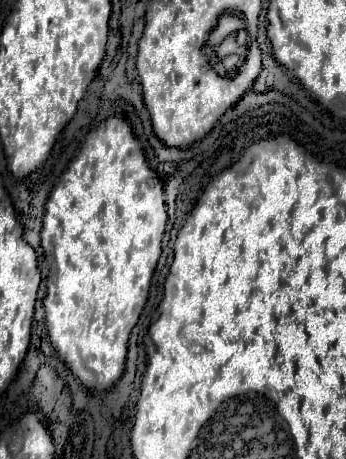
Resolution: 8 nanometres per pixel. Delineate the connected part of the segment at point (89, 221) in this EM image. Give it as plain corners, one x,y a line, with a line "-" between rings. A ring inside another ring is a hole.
106,118
86,136
80,154
52,188
40,232
46,262
50,266
44,298
48,336
70,372
88,390
108,390
124,374
128,338
148,300
152,272
162,254
166,220
164,188
148,166
140,142
124,118

